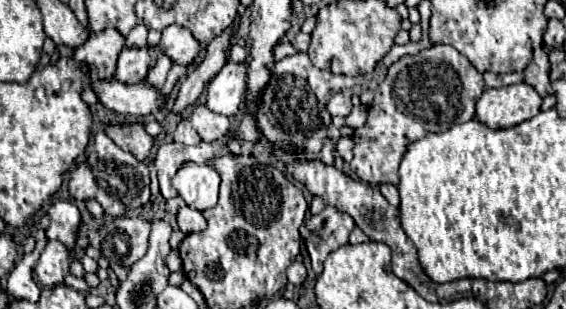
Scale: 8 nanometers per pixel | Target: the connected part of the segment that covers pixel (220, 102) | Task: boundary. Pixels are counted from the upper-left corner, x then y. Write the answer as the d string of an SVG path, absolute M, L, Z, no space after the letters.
M228 61L208 83L206 105L214 113L232 117L238 113L246 93L246 65Z

